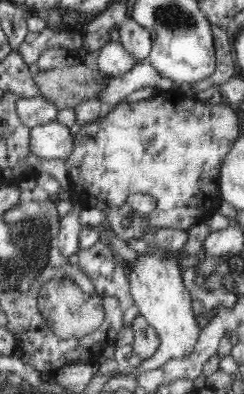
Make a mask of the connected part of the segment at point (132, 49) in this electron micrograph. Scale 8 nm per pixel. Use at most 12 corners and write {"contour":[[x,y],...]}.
{"contour":[[130,18],[120,43],[137,61],[151,52],[151,31]]}

